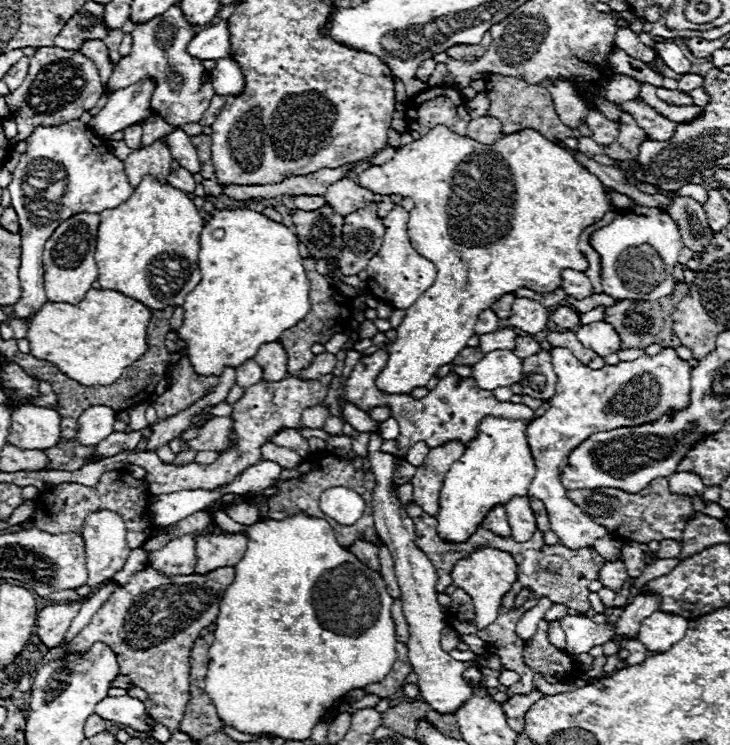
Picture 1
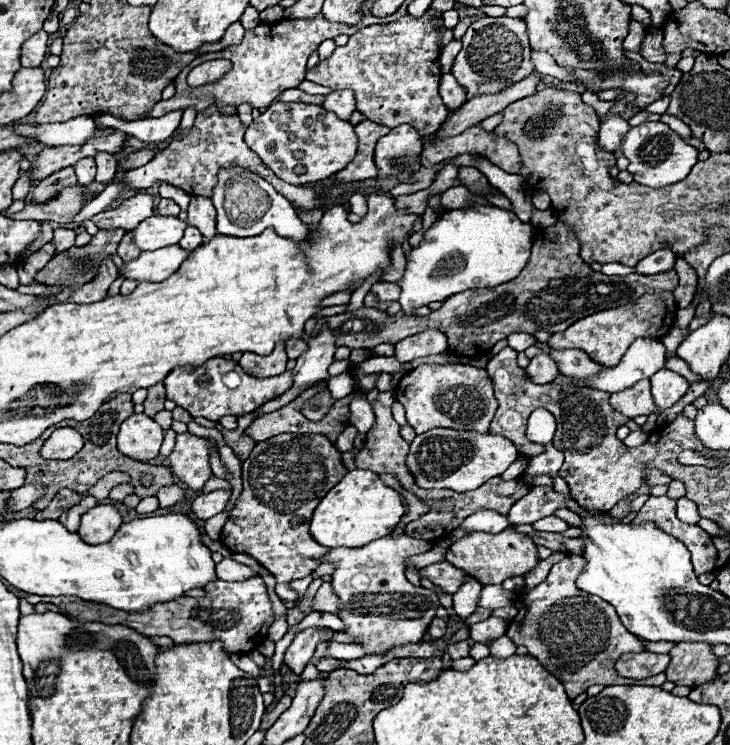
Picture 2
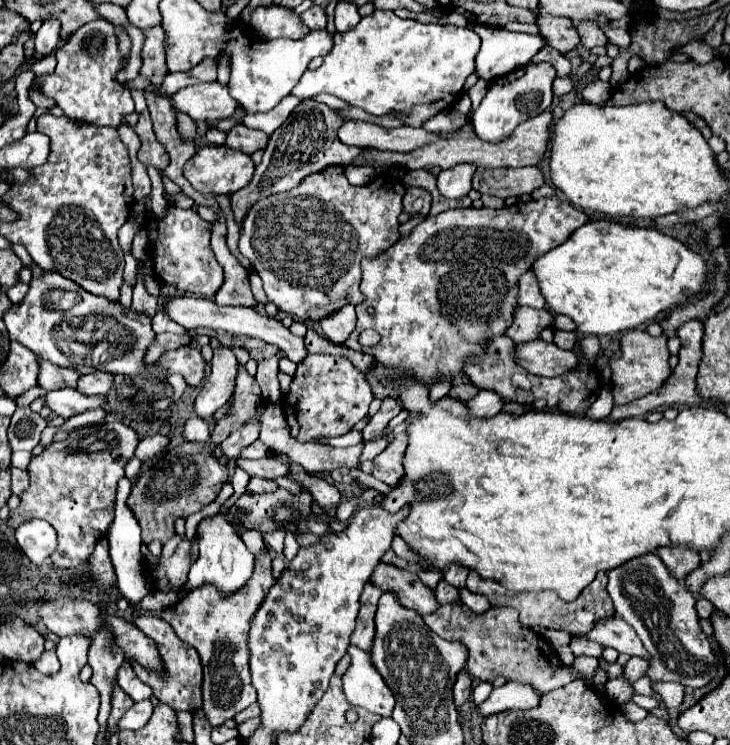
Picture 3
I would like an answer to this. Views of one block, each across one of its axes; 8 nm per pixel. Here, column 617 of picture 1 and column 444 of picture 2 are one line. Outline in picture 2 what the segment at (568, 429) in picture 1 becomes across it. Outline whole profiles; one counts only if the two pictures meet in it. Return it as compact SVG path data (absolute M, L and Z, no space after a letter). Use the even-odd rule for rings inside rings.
M420 364L398 382L394 388L394 398L406 408L406 420L416 434L432 428L488 432L498 408L488 372L466 364Z

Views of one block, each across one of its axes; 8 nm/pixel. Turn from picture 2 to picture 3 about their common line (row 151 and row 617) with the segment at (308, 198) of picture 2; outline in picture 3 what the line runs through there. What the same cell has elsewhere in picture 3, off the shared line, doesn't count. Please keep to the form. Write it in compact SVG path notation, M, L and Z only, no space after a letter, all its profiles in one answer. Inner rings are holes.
M264 550L260 556L256 556L254 572L232 596L220 596L220 590L214 584L204 584L196 590L190 590L186 598L172 608L166 608L162 612L162 618L172 624L180 640L194 646L202 658L204 666L204 718L210 722L212 728L222 726L226 720L234 718L238 712L242 712L246 706L256 702L256 690L250 684L250 672L248 672L248 646L246 636L250 628L250 620L260 606L260 600L268 594L268 588L274 584L272 570L270 570L270 554Z

